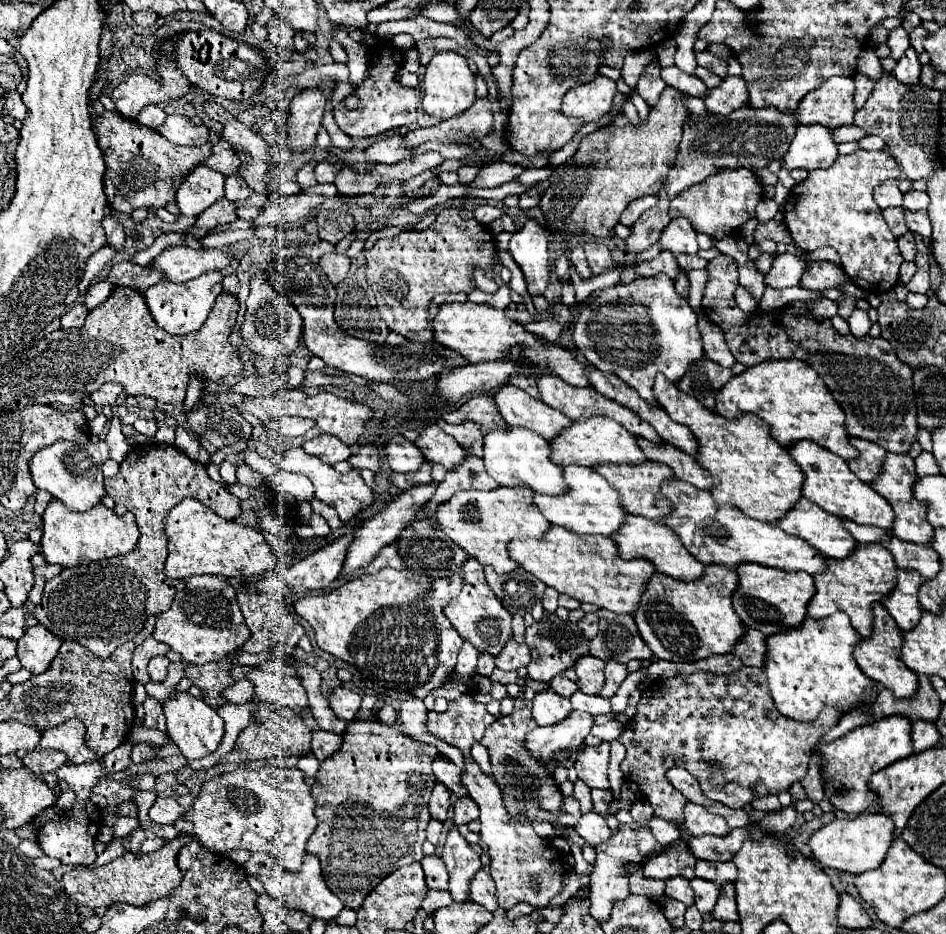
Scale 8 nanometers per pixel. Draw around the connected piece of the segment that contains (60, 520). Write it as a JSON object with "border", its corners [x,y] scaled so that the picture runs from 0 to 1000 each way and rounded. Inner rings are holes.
{"border":[[[55,535],[44,550],[47,572],[42,578],[44,593],[51,604],[63,606],[89,606],[93,602],[118,597],[137,591],[146,580],[146,565],[142,559],[142,550],[133,548],[125,552],[118,544],[110,540],[101,540],[93,548],[76,548],[68,544],[63,535]]]}

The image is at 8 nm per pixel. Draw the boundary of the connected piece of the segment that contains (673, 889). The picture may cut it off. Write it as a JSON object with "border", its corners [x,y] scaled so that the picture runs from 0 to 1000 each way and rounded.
{"border":[[[710,938],[704,942],[704,959],[723,966],[725,970],[734,968],[734,955],[729,951],[729,944],[721,938]]]}

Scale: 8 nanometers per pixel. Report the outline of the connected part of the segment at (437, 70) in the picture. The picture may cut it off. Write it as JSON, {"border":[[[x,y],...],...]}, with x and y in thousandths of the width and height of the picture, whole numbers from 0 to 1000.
{"border":[[[480,54],[459,56],[457,64],[450,69],[446,116],[452,122],[459,122],[467,128],[474,128],[474,126],[490,120],[493,116],[497,116],[501,107],[503,107],[503,103],[501,103],[501,77],[495,71],[495,62],[486,56],[480,56]]]}

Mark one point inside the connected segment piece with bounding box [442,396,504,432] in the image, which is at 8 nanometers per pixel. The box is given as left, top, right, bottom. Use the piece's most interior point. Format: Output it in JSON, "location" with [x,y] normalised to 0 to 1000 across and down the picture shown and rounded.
{"location":[510,438]}

